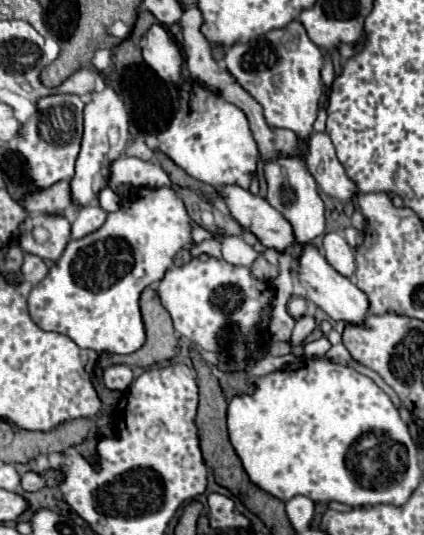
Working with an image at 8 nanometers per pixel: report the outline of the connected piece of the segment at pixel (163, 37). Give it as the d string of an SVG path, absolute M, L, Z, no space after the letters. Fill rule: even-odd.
M154 24L142 46L142 54L146 64L162 78L162 80L174 80L182 82L180 66L182 66L182 54L172 36L158 24Z

